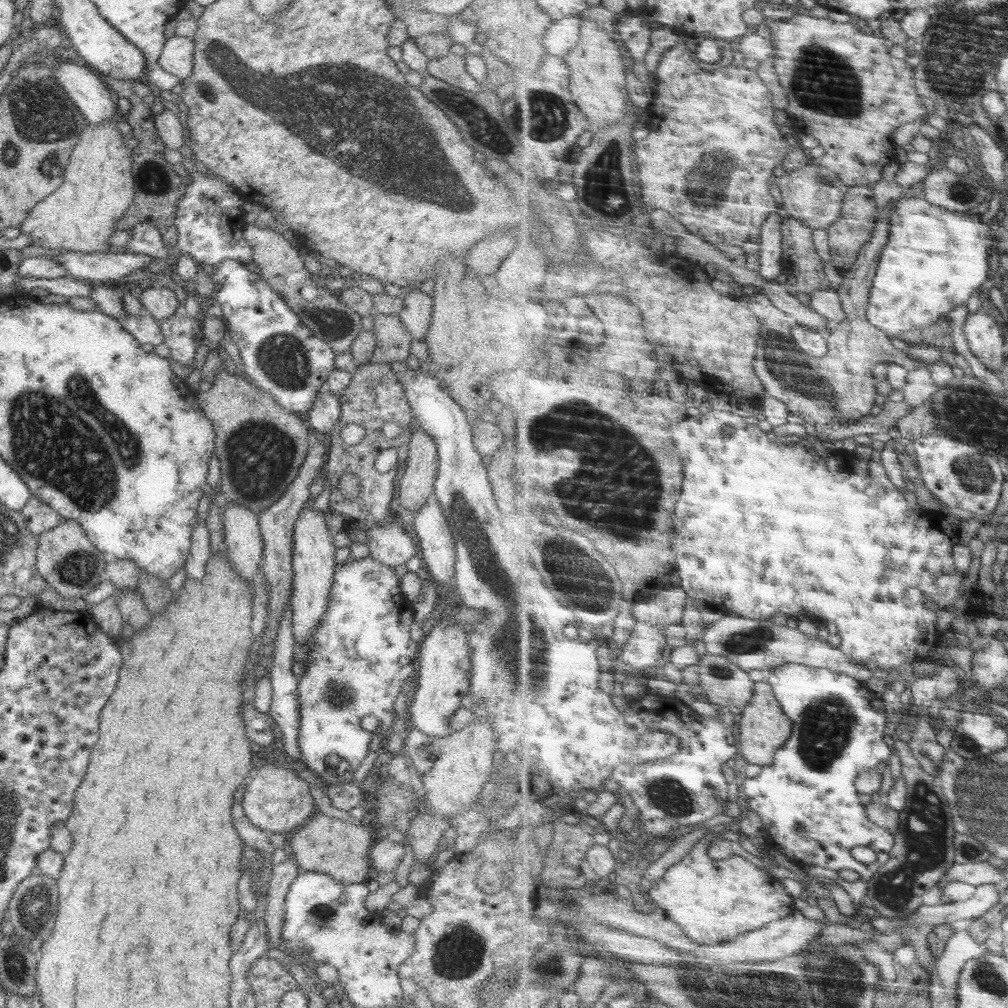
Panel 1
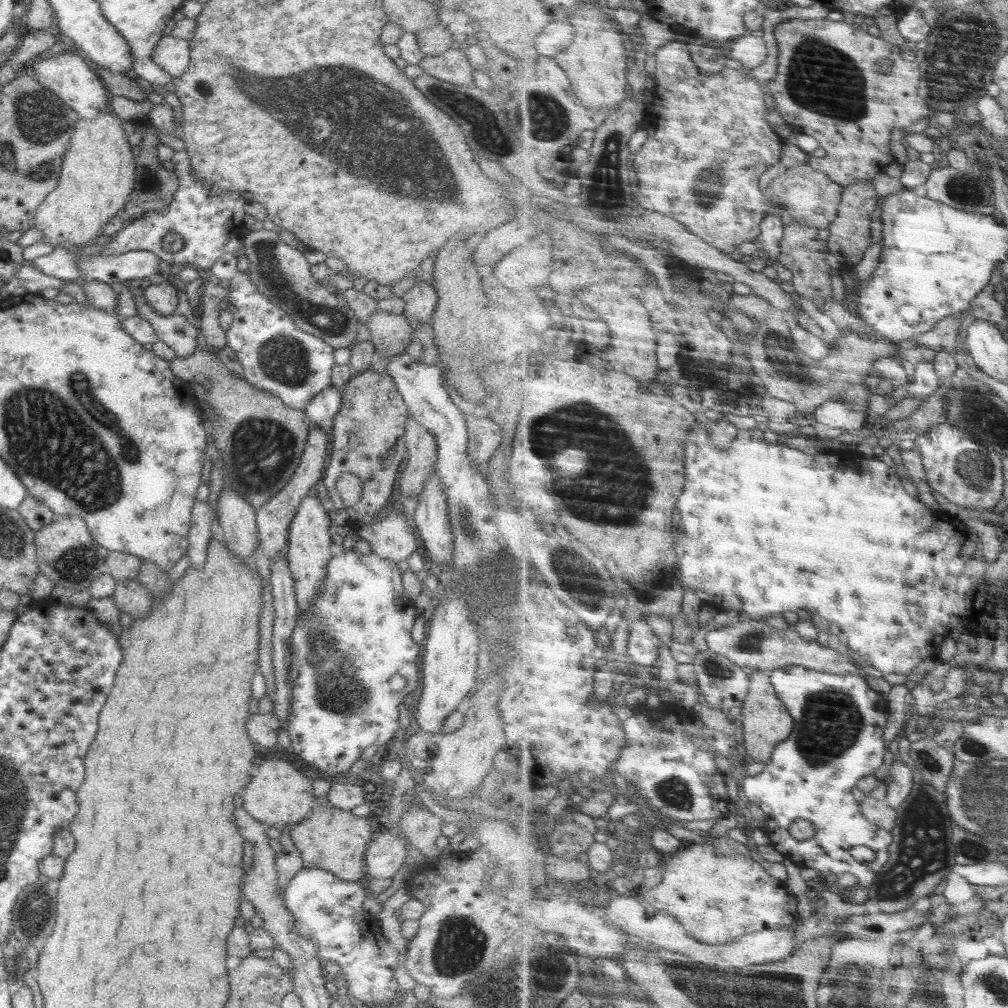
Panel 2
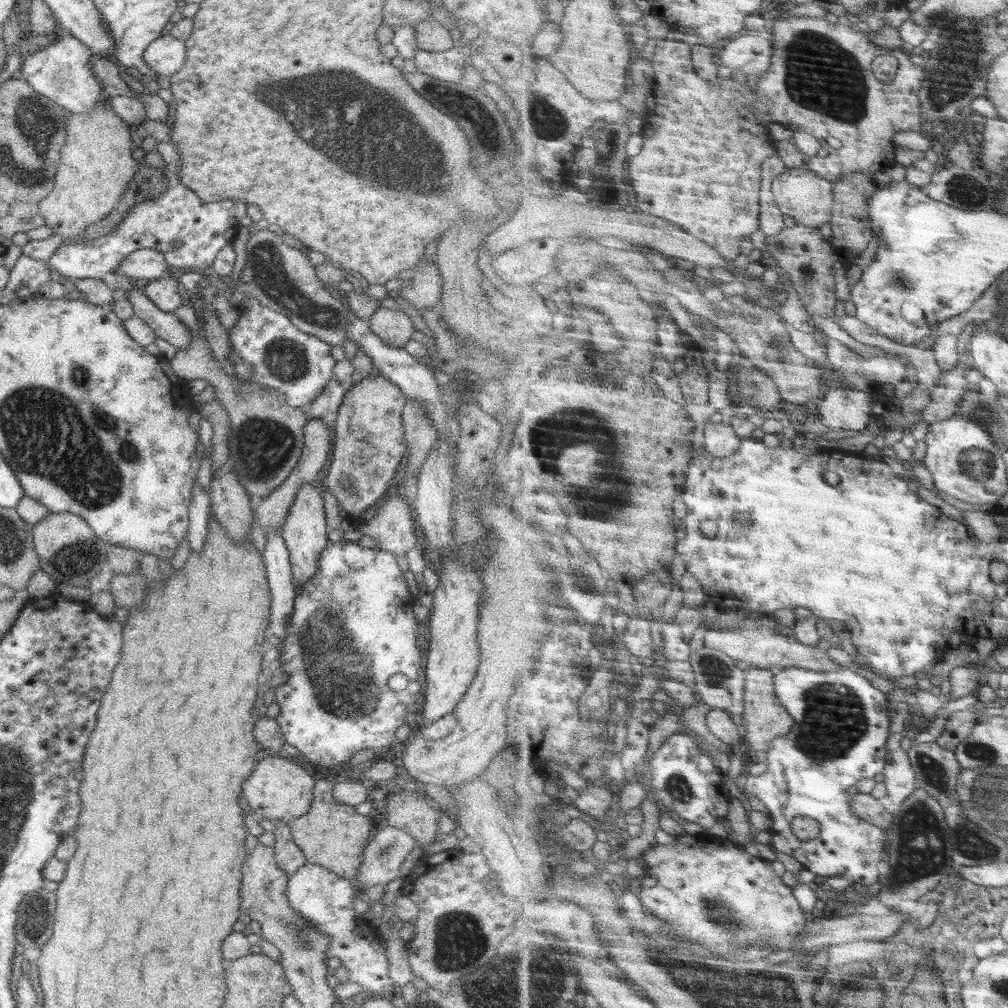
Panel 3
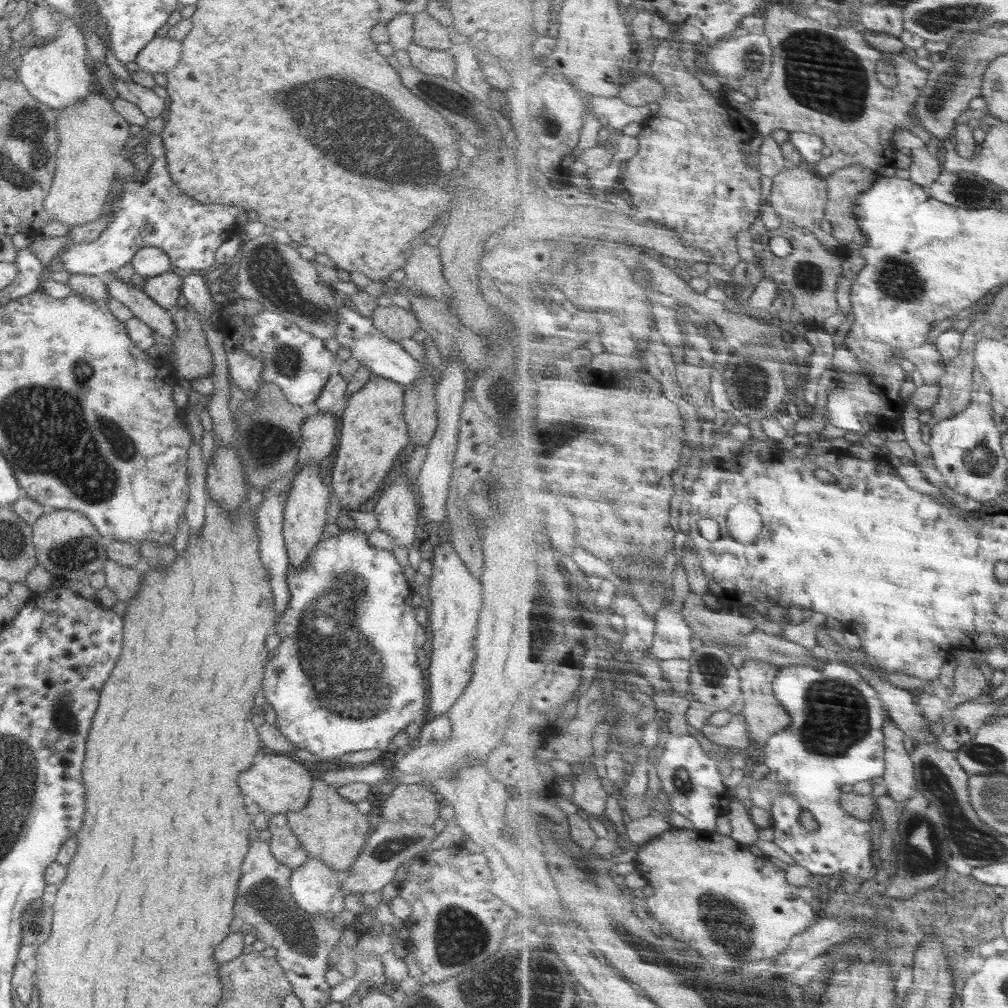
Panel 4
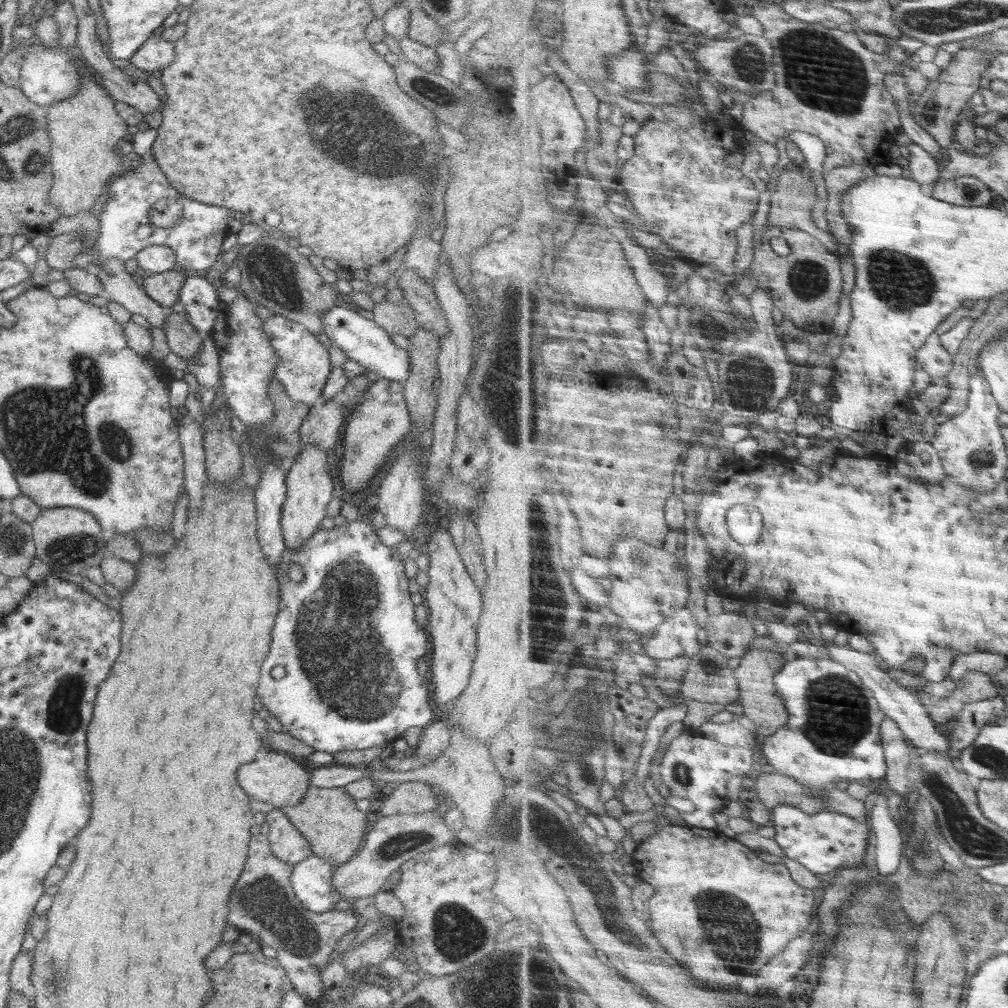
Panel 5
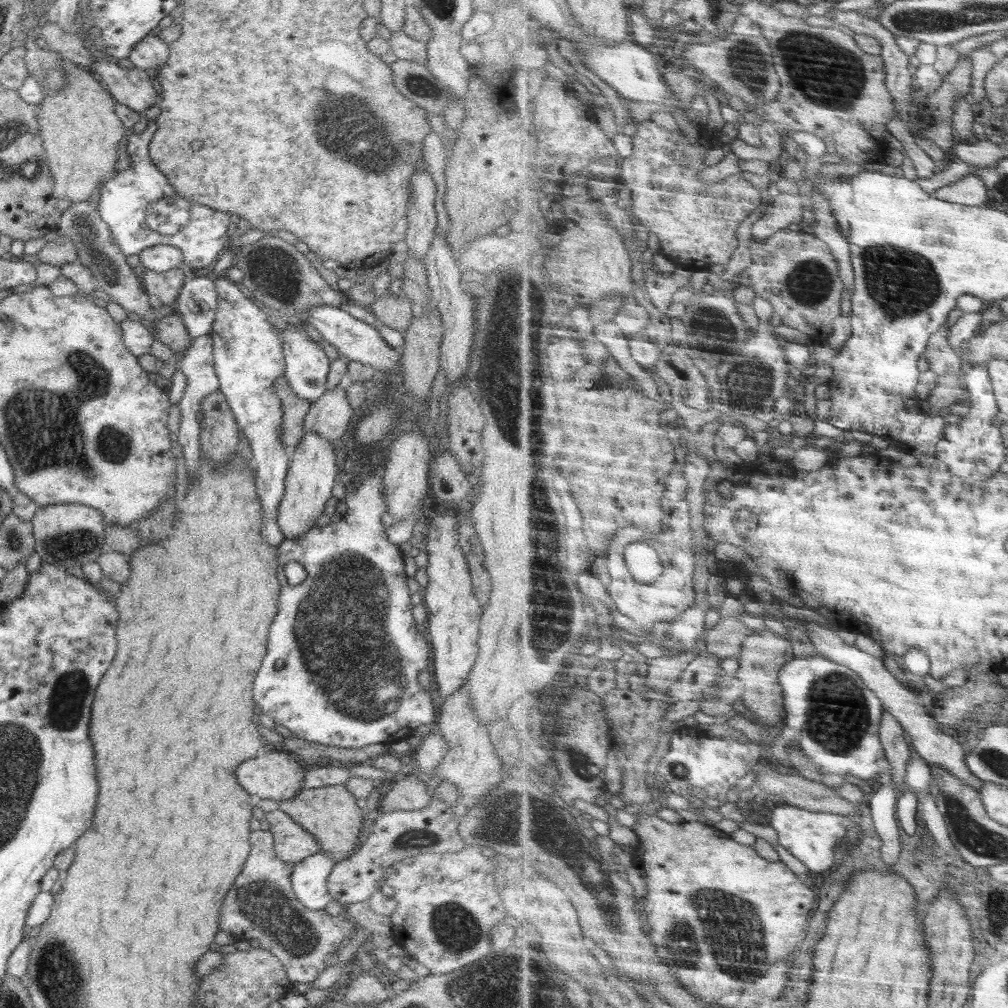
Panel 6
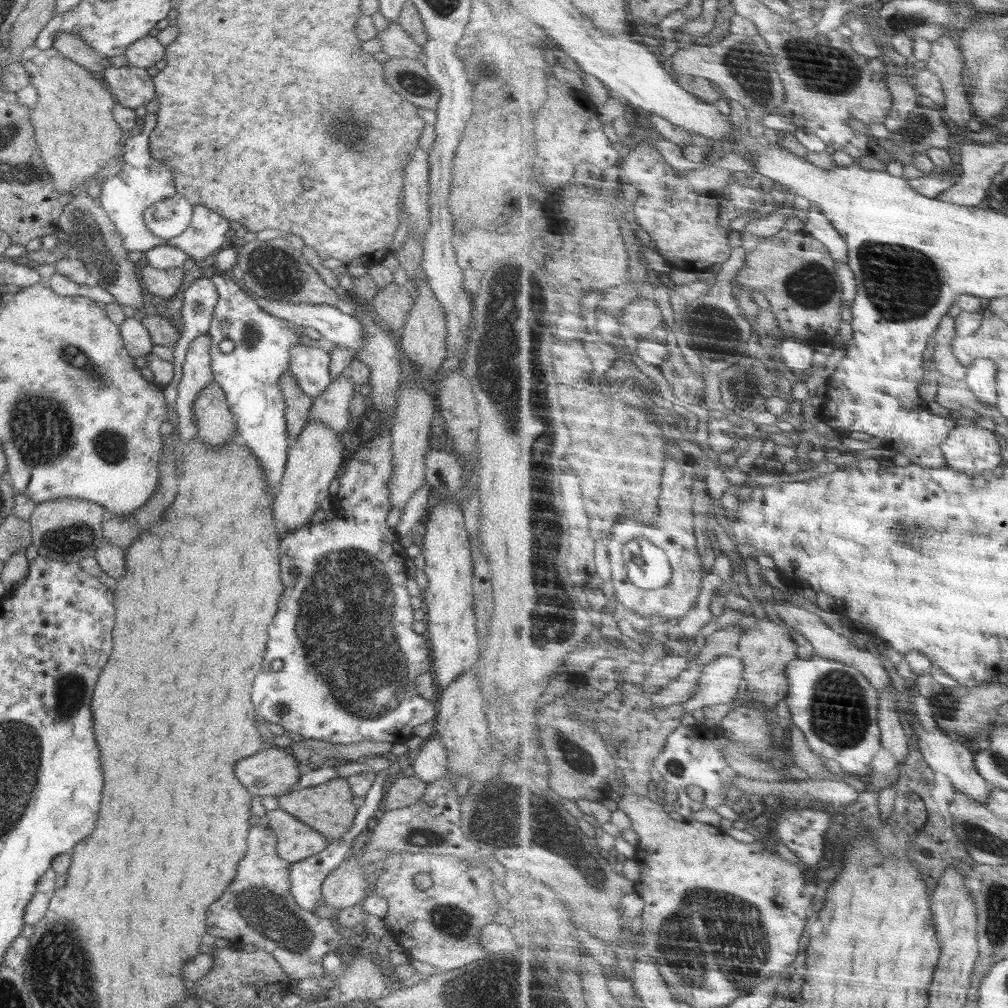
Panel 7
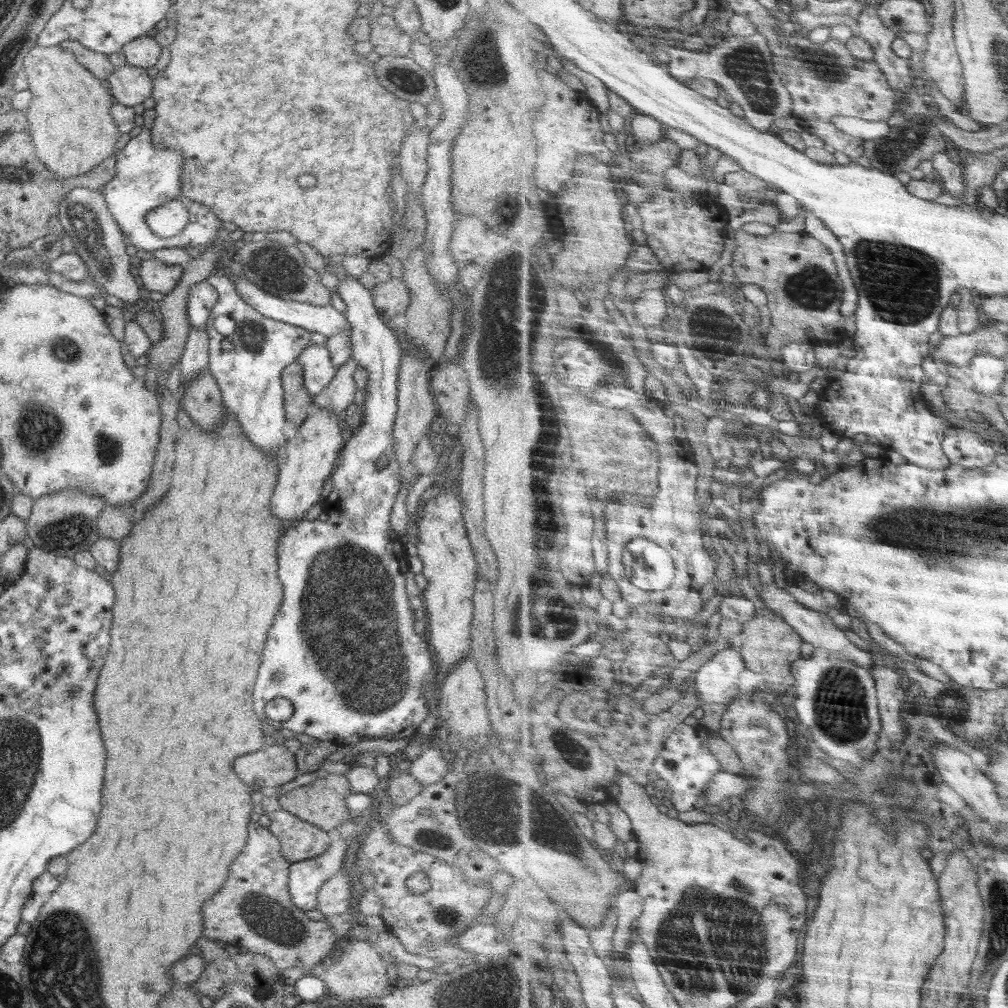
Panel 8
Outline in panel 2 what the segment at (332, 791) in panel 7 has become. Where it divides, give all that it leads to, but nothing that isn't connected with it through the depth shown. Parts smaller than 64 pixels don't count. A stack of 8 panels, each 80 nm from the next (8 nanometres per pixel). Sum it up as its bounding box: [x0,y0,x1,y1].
[290,779,375,882]

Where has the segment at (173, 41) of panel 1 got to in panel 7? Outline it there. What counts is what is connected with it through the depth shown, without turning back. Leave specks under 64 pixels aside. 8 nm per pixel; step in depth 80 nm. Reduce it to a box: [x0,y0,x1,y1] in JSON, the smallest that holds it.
[124,35,166,71]

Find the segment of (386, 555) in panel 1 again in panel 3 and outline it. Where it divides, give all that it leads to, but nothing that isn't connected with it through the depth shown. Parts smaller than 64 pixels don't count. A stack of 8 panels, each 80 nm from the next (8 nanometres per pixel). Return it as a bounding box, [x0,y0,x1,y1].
[361,491,419,557]

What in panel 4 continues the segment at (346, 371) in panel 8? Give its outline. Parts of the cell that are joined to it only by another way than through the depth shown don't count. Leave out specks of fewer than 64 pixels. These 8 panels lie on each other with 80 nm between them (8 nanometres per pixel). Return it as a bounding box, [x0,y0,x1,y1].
[295,411,336,474]

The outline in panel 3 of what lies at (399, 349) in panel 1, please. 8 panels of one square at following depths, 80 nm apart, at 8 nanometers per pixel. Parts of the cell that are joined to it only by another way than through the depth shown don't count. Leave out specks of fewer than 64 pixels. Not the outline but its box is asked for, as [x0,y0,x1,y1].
[367,307,414,348]

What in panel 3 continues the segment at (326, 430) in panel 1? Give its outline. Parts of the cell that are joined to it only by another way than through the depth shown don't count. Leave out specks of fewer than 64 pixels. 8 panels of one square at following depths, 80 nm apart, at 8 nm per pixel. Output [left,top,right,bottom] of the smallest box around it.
[308,379,346,426]

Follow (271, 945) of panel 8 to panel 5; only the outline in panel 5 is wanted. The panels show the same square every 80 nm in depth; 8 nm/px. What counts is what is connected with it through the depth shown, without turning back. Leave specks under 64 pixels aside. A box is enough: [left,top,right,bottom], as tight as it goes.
[228,835,361,1004]

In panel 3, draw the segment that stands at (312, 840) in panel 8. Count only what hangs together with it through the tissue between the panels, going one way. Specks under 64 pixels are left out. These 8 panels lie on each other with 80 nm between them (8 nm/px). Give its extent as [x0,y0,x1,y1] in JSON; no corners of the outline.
[274,821,307,876]

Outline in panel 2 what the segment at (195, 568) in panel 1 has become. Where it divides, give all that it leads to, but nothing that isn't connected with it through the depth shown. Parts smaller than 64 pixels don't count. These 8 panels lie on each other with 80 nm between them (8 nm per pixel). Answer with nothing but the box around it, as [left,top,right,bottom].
[187,499,216,568]

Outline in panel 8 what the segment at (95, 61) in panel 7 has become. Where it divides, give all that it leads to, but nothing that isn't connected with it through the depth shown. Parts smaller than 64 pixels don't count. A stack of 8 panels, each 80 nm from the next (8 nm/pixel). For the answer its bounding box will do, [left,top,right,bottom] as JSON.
[60,39,115,82]

